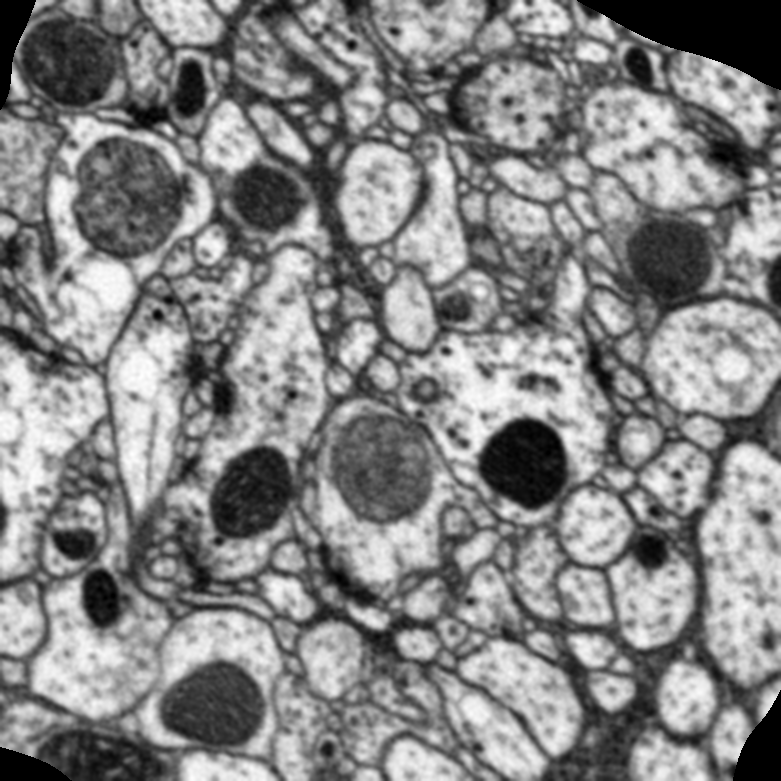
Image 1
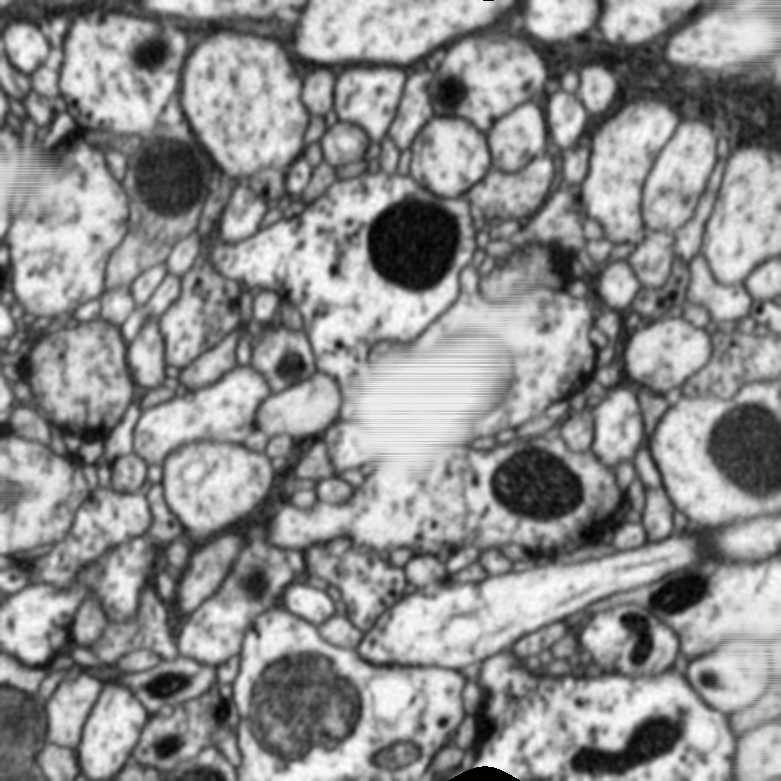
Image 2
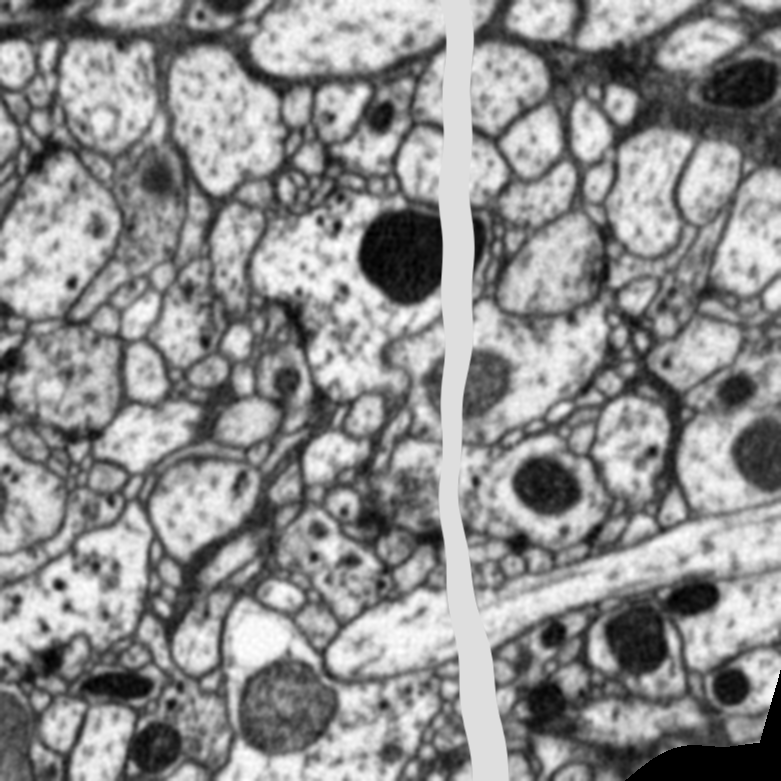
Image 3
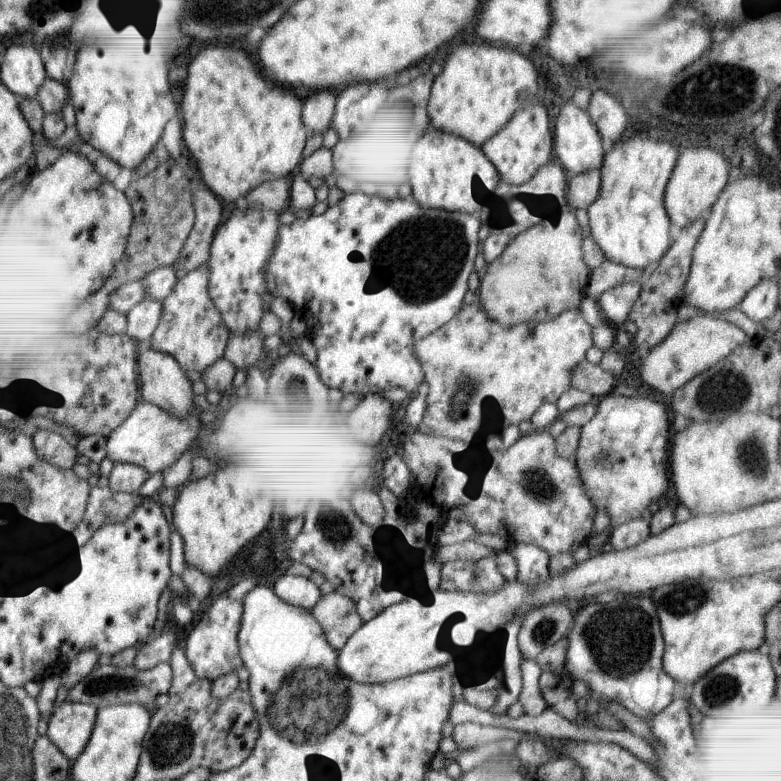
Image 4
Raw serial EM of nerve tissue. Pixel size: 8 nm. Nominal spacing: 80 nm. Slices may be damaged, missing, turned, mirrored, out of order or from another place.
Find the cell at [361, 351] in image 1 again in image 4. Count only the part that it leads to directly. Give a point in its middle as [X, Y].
[335, 541]

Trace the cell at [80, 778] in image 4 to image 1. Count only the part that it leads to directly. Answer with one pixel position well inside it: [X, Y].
[182, 17]

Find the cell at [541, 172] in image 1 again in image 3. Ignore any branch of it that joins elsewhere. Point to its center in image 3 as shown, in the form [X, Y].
[146, 380]

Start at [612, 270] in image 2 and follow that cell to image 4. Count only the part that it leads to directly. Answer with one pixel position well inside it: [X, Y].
[617, 303]

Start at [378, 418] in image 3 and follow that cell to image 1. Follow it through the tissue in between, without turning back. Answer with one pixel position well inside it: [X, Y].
[383, 375]

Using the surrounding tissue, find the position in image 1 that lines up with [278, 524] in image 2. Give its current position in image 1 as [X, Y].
[305, 238]

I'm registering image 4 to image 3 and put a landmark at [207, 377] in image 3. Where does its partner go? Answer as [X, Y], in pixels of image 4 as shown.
[216, 376]

